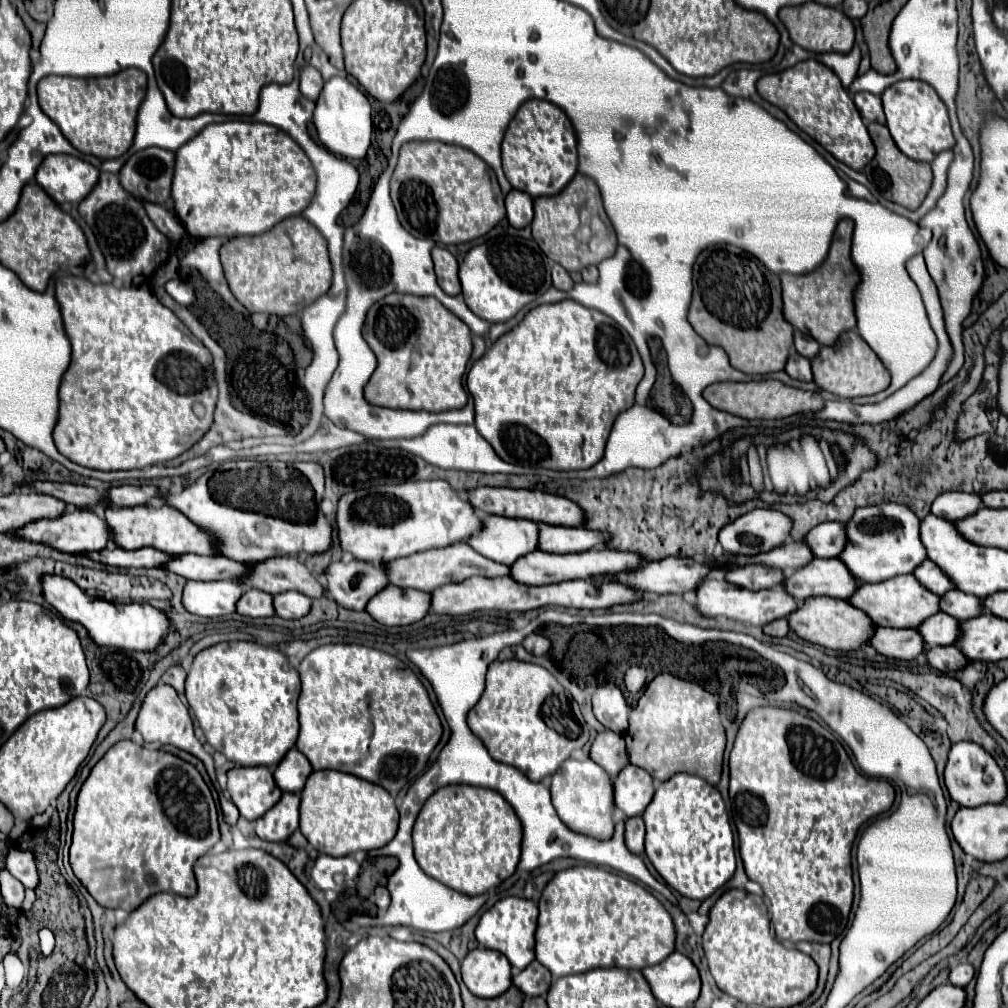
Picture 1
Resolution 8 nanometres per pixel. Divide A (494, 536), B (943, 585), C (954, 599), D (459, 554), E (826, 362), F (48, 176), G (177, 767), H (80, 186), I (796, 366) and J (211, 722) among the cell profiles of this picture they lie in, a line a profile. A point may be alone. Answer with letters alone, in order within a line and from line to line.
A
B
C
D
E
F H
G
I
J

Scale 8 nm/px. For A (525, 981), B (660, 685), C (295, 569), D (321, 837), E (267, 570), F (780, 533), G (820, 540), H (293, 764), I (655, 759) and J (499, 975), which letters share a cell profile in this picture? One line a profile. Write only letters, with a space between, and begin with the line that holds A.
A
B I
C E
D
F
G
H
J

